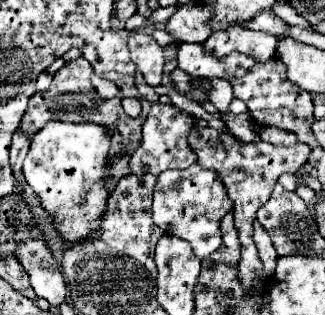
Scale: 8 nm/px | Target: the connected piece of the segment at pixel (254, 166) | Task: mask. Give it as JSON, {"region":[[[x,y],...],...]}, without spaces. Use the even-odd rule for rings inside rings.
{"region":[[[194,127],[192,133],[188,135],[188,145],[194,149],[198,157],[198,165],[212,169],[218,173],[222,179],[226,193],[232,201],[232,215],[234,215],[234,225],[238,229],[238,239],[242,245],[242,259],[238,261],[238,277],[240,283],[246,291],[262,291],[262,283],[268,279],[268,273],[262,269],[262,261],[258,257],[258,249],[252,239],[252,221],[256,219],[258,207],[262,207],[278,179],[278,147],[270,143],[254,143],[254,145],[244,145],[236,141],[228,133],[220,133],[210,127]]]}

